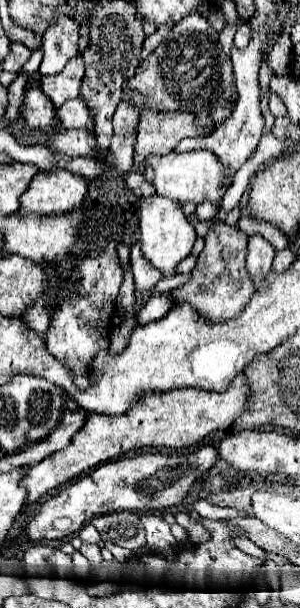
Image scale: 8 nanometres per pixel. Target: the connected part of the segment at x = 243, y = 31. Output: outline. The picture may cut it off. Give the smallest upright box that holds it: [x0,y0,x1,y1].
[235,25,251,49]

